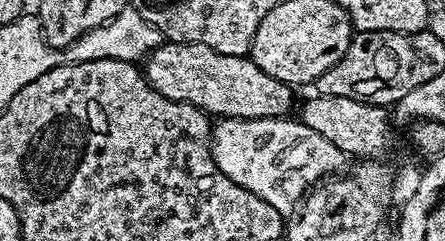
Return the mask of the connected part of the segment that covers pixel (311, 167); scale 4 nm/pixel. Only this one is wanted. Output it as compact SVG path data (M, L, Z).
M282 116L248 120L223 118L211 133L211 153L221 174L233 178L249 194L265 198L285 218L296 215L301 201L316 184L332 174L342 173L345 161L345 154L329 138L321 138L317 130L309 130L302 119L291 119Z

